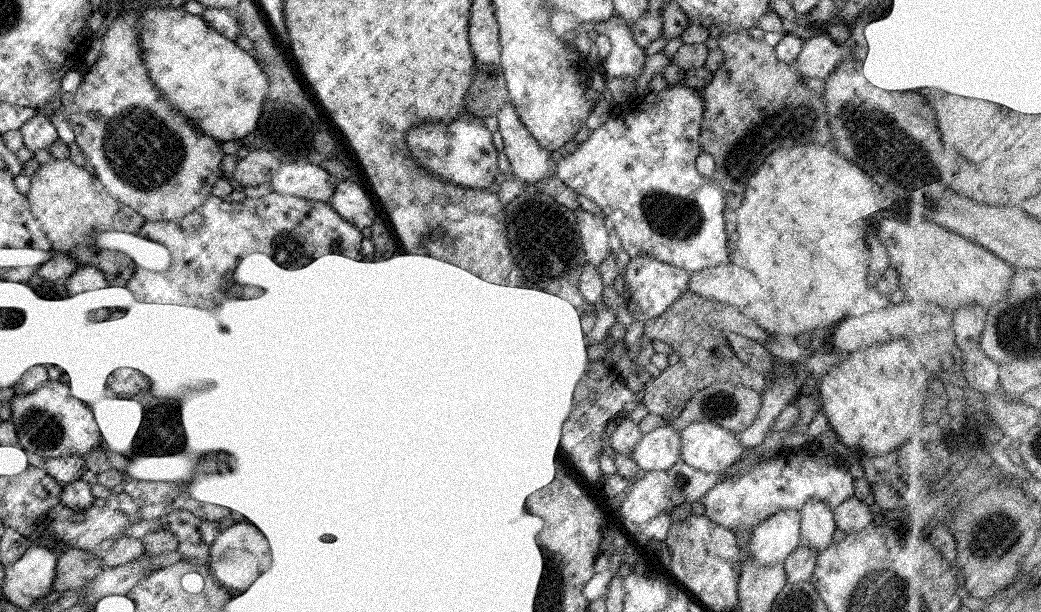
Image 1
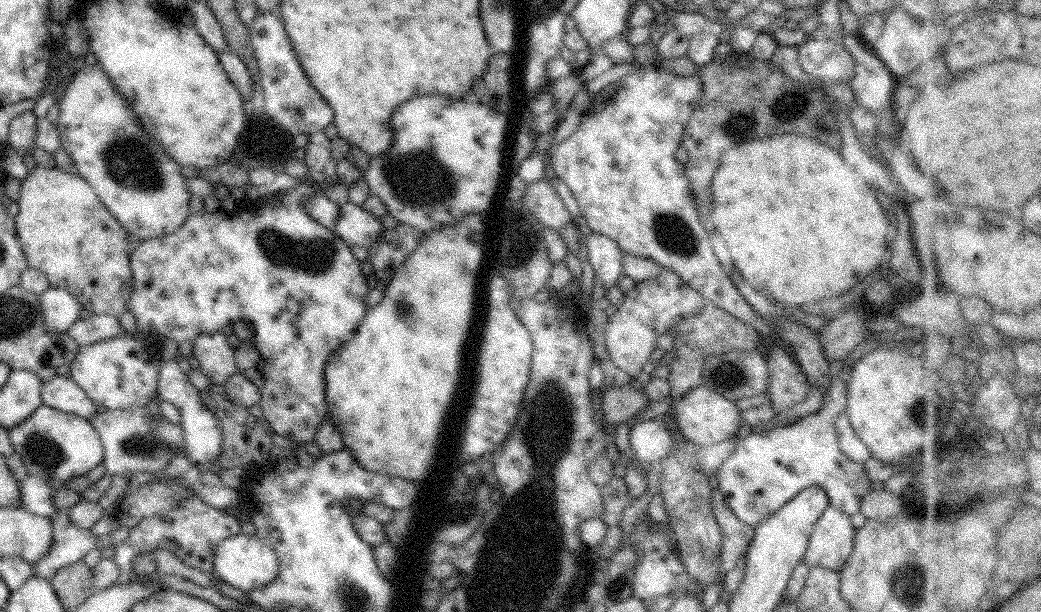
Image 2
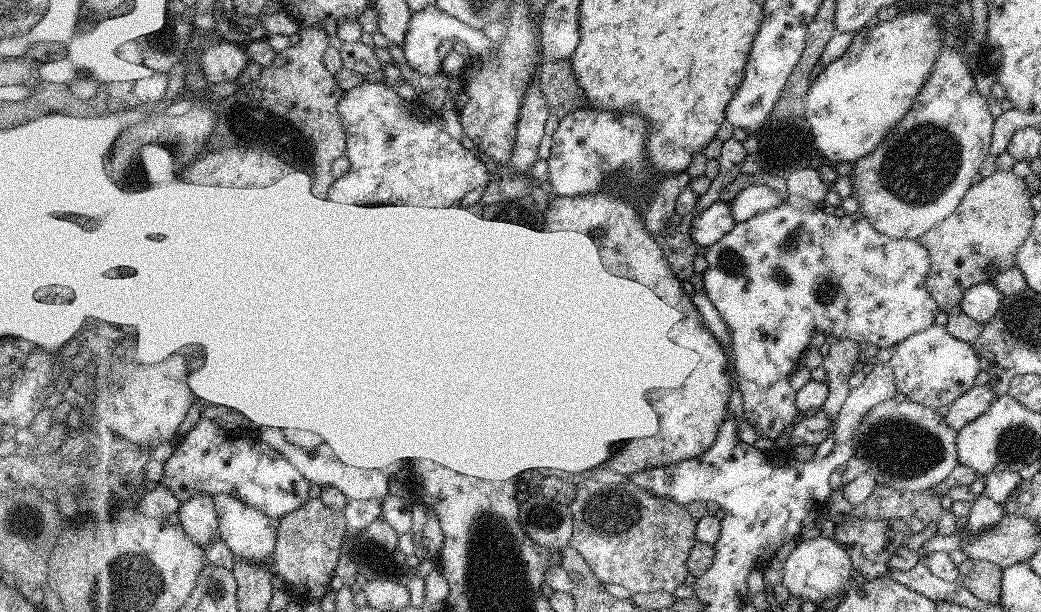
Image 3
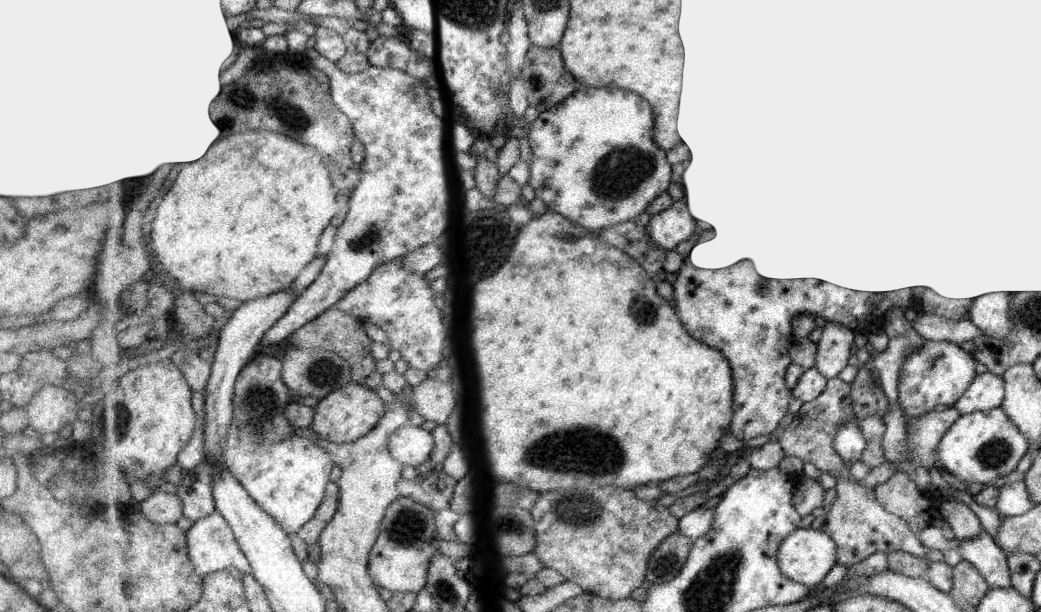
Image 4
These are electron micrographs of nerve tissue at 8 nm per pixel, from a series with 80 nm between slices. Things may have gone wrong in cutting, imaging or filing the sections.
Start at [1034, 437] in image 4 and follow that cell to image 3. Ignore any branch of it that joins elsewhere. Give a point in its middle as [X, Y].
[1029, 389]

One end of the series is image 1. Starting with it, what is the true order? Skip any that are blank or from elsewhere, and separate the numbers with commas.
1, 3, 2, 4

